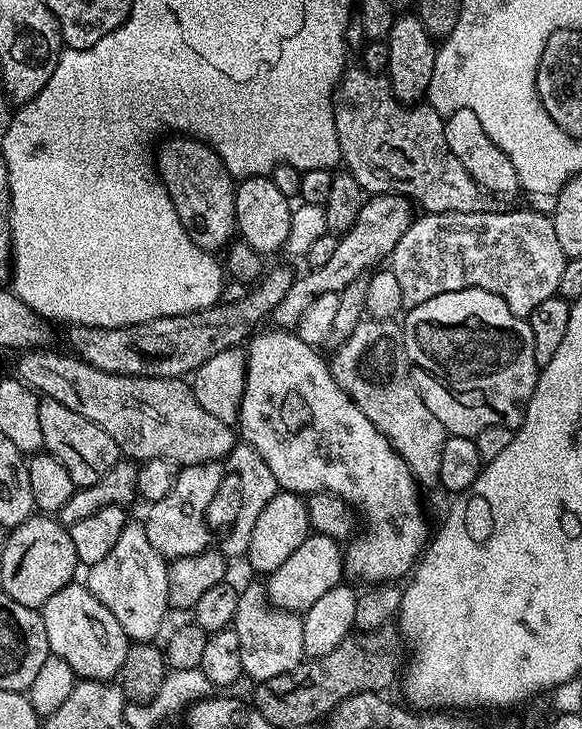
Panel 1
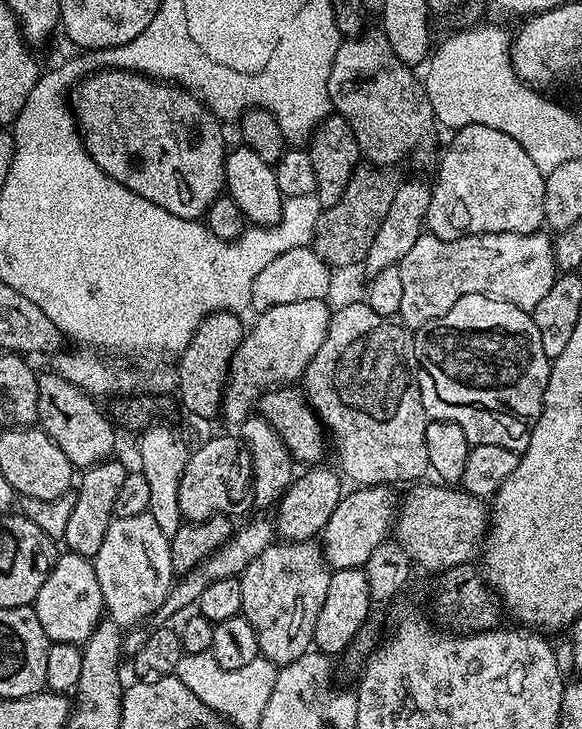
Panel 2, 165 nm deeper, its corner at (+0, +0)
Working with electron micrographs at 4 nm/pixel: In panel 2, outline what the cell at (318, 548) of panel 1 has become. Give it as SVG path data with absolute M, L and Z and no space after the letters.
M376 484L373 488L357 487L356 492L341 495L338 506L334 506L334 514L330 514L330 522L326 522L322 533L322 551L324 561L329 569L363 568L364 564L378 550L378 546L389 539L394 528L398 511L398 499L391 487Z

